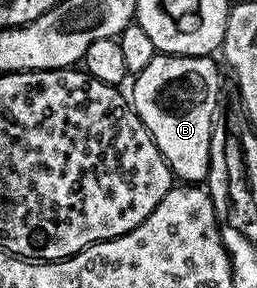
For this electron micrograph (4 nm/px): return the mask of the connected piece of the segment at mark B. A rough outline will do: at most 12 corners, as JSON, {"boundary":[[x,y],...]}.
{"boundary":[[159,53],[129,101],[172,174],[203,183],[216,58]]}

